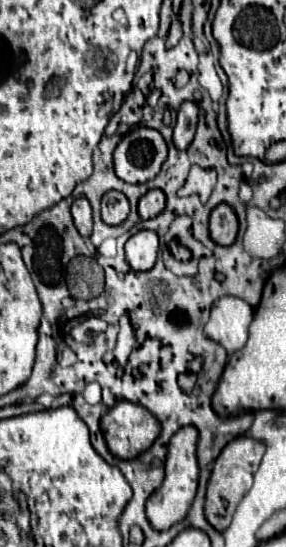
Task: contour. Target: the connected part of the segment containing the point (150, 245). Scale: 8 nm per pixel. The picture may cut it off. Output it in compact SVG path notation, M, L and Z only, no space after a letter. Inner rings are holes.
M139 231L139 233L141 235L133 235L125 243L127 263L135 271L149 271L155 265L155 261L157 261L159 237L155 235L155 231Z

